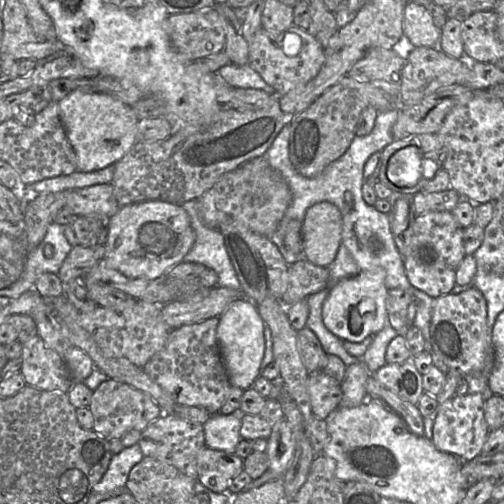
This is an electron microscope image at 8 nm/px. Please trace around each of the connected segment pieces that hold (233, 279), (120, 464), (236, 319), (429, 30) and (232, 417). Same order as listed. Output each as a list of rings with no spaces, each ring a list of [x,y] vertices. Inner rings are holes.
[[[197,199],[187,201],[181,206],[188,213],[195,233],[194,245],[184,257],[183,262],[202,264],[213,269],[218,276],[218,286],[241,292],[241,285],[222,234],[202,222]]]
[[[138,443],[124,447],[111,457],[109,466],[101,480],[94,485],[93,492],[98,494],[126,489],[125,485],[131,469],[143,458]]]
[[[244,296],[230,304],[219,316],[217,341],[232,386],[246,390],[260,377],[265,352],[264,321],[253,302]]]
[[[409,2],[403,13],[403,33],[415,48],[437,48],[442,30],[434,24],[431,14],[424,6]]]
[[[217,413],[203,424],[205,445],[211,449],[234,454],[240,435],[240,413],[224,415]]]

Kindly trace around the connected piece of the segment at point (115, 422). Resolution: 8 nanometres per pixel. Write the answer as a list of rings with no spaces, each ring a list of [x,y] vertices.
[[[114,379],[105,380],[93,391],[88,409],[93,415],[93,431],[108,441],[121,439],[131,430],[142,432],[164,412],[148,394]]]

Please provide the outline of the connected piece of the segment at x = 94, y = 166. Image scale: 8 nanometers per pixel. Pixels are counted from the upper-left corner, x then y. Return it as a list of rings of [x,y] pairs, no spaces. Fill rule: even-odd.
[[[75,90],[58,102],[60,120],[77,157],[78,172],[93,172],[114,166],[136,143],[139,119],[131,106],[100,92]]]

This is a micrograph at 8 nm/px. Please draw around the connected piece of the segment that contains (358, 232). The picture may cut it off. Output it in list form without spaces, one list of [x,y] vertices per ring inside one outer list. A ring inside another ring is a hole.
[[[399,108],[379,112],[372,131],[366,136],[355,136],[347,150],[337,160],[329,164],[323,172],[313,178],[307,178],[299,174],[293,167],[289,158],[290,128],[286,125],[274,139],[265,156],[270,166],[278,172],[288,184],[292,193],[292,202],[283,219],[280,221],[276,232],[270,240],[278,247],[285,261],[291,265],[304,259],[303,254],[293,254],[284,246],[284,236],[288,223],[297,219],[303,223],[307,210],[320,202],[330,202],[337,206],[342,218],[341,243],[350,251],[361,271],[382,267],[386,272],[385,286],[390,289],[403,289],[412,292],[412,287],[404,268],[404,262],[399,253],[393,235],[390,231],[389,216],[379,212],[374,206],[368,205],[362,194],[364,184],[364,167],[368,158],[382,151],[395,139],[392,128],[398,118]]]

